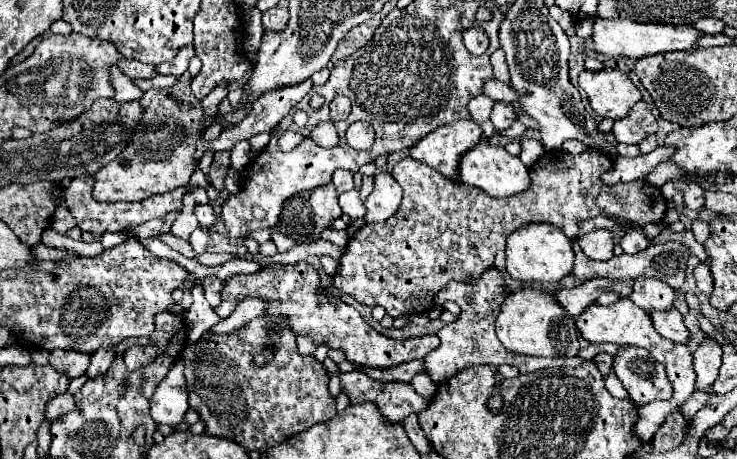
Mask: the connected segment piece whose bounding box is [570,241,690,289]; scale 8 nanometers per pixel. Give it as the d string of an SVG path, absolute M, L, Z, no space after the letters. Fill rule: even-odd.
M670 241L670 243L662 243L662 245L650 245L644 251L638 251L634 255L624 253L624 255L612 257L608 261L594 261L594 259L586 257L578 243L574 243L572 247L574 247L574 253L576 253L576 263L574 263L570 277L576 277L580 281L588 281L588 279L594 279L594 277L606 277L606 279L612 279L612 281L620 281L620 279L632 279L634 281L636 277L656 277L656 279L664 281L666 285L670 285L672 289L682 287L686 261L690 257L690 251L678 241Z

